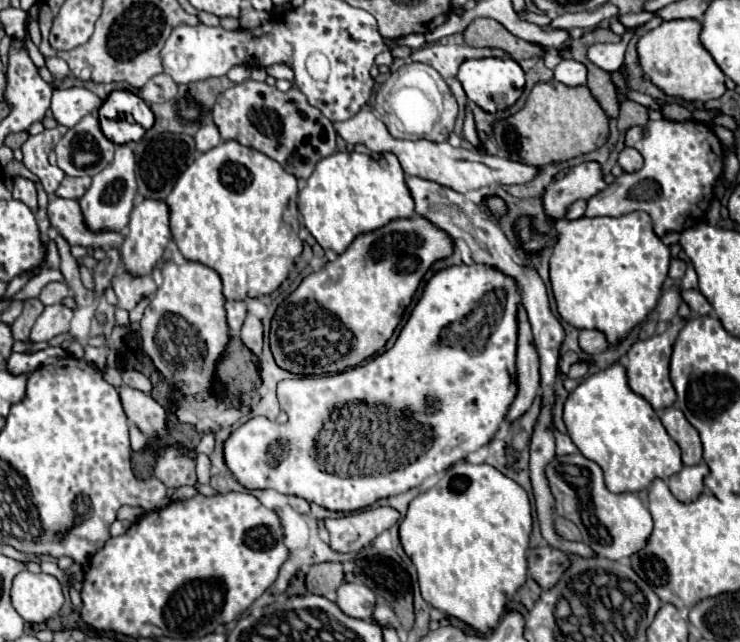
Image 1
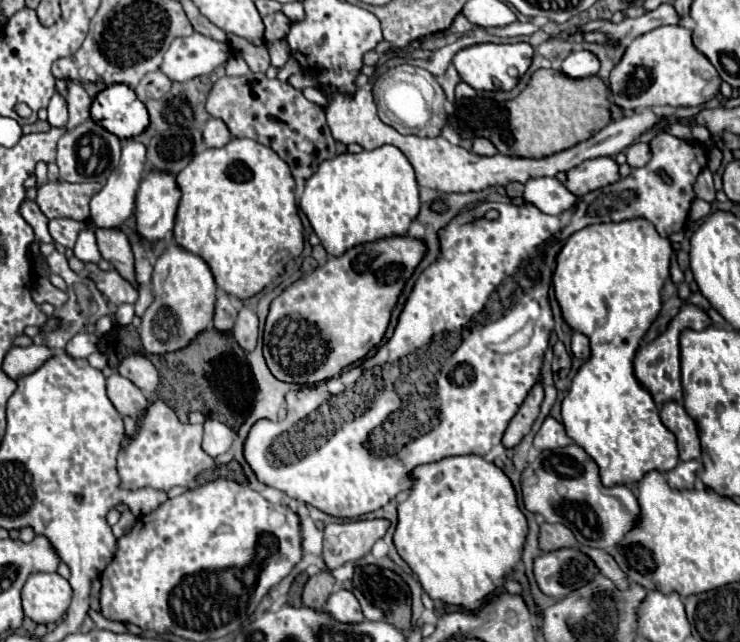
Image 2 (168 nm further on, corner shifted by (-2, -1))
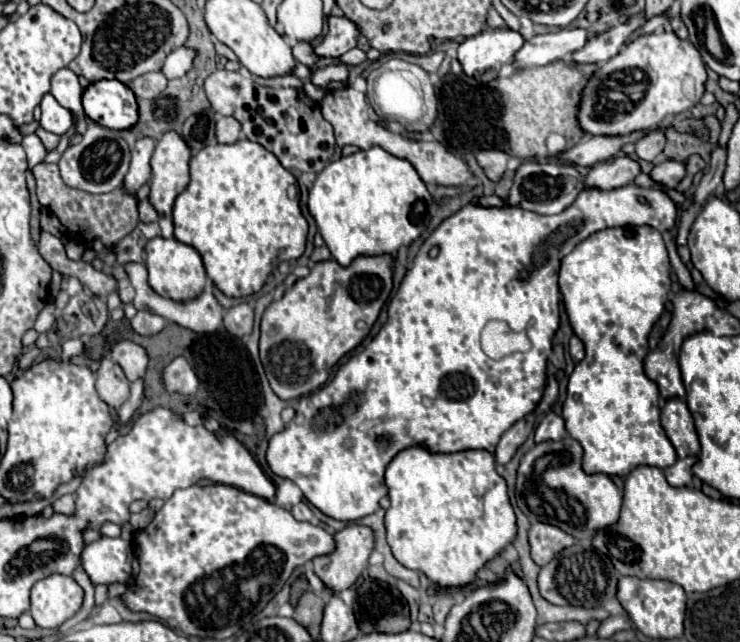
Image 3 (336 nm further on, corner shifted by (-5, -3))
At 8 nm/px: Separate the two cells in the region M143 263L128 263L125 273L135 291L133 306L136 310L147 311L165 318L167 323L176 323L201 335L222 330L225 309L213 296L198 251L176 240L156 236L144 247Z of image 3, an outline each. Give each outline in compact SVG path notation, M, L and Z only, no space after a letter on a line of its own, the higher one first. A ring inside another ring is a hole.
M156 236L147 242L144 251L148 282L159 296L177 301L191 300L208 286L209 282L203 260L192 246L179 242L174 237Z
M128 263L123 268L135 291L133 306L136 310L147 311L165 318L167 323L176 323L194 333L201 335L217 333L222 330L225 309L213 296L210 286L206 286L202 293L191 300L177 301L165 296L159 296L148 282L148 271L145 263Z

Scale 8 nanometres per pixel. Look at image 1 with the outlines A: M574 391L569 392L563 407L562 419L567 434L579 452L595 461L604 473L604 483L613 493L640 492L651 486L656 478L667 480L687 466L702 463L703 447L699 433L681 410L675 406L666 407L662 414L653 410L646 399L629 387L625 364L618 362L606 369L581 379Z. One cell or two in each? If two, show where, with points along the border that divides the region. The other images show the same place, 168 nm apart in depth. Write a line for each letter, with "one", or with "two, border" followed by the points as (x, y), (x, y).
A: two, border (659, 415), (662, 426), (679, 447), (683, 466)

